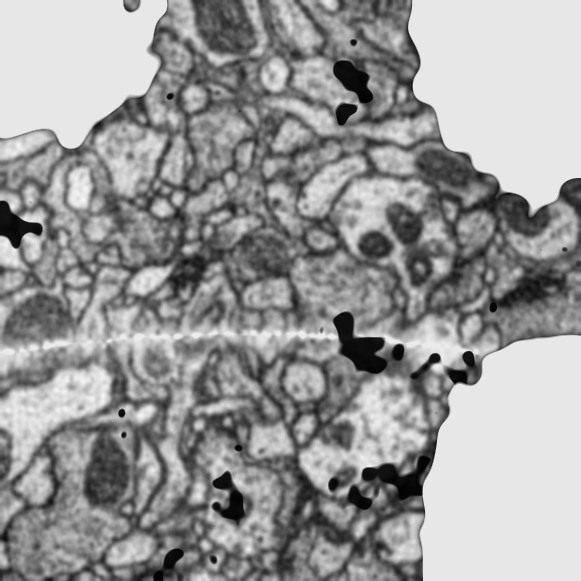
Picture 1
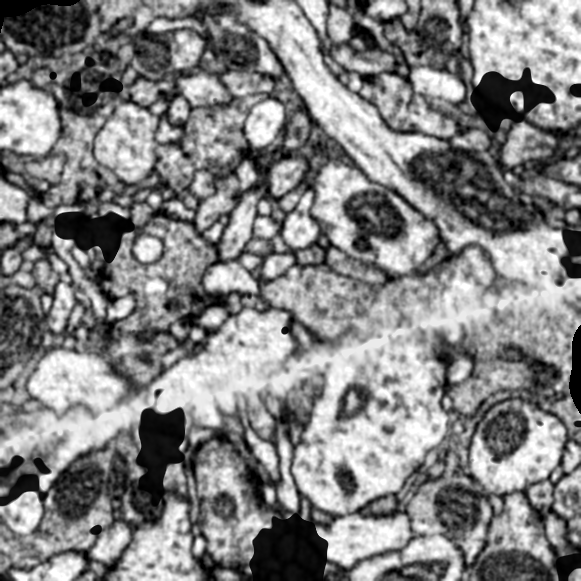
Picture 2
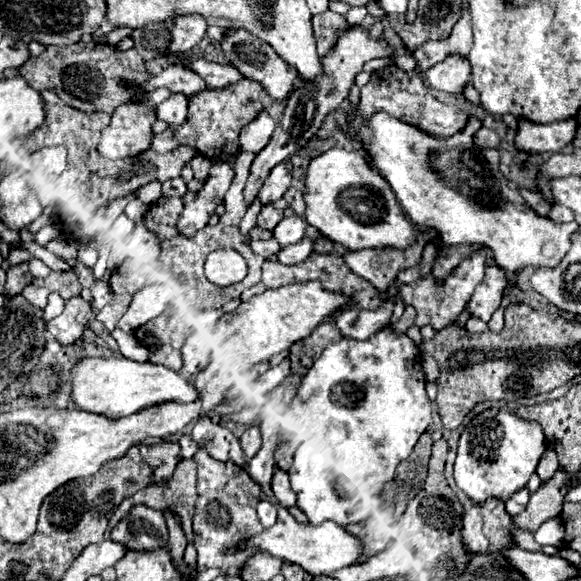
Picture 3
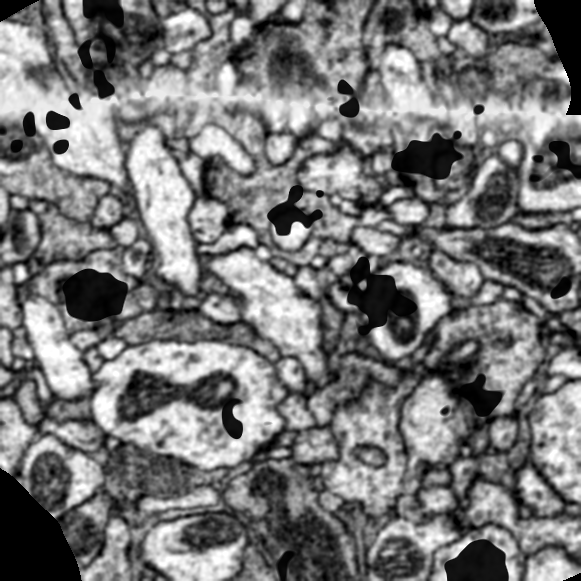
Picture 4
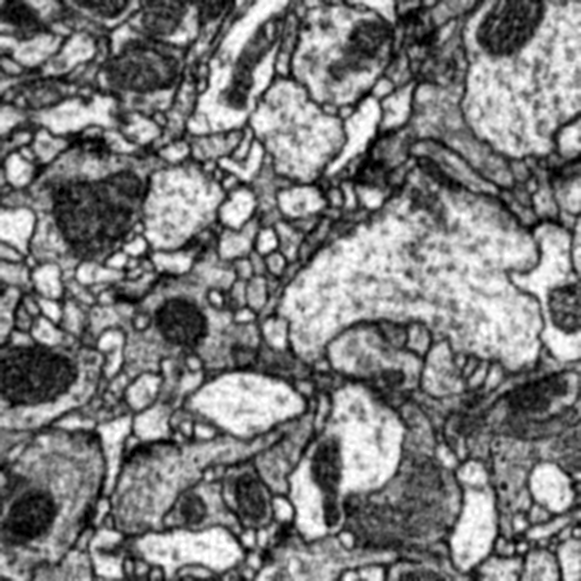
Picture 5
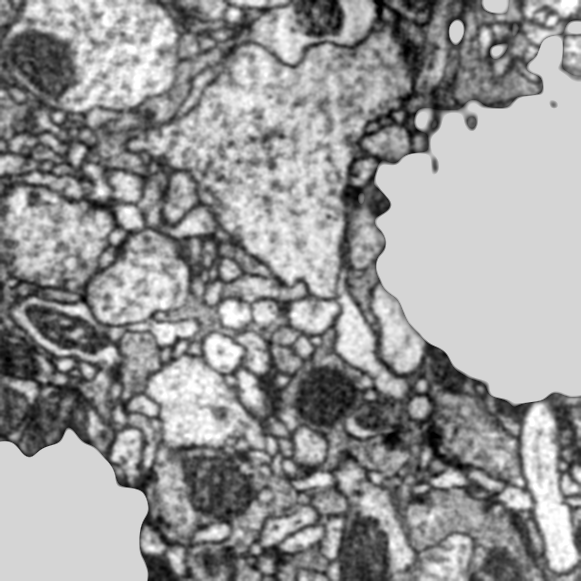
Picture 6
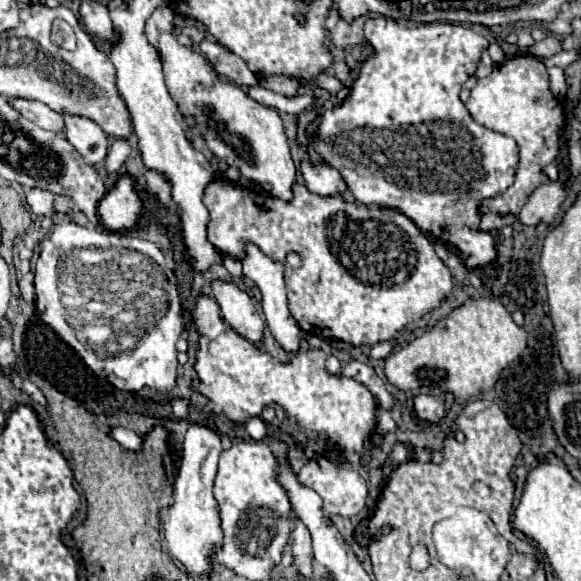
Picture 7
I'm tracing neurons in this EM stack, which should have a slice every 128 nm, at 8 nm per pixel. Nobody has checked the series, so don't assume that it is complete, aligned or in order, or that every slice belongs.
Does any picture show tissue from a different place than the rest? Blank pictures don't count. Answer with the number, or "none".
7

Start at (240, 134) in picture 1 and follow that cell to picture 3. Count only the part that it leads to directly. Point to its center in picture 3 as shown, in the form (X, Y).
(216, 117)

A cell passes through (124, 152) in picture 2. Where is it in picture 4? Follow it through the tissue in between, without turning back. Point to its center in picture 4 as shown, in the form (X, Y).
(371, 93)

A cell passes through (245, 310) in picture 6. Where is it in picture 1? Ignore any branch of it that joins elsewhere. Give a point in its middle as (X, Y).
(316, 200)

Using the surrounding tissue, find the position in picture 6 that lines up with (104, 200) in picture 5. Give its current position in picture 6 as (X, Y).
(192, 473)

